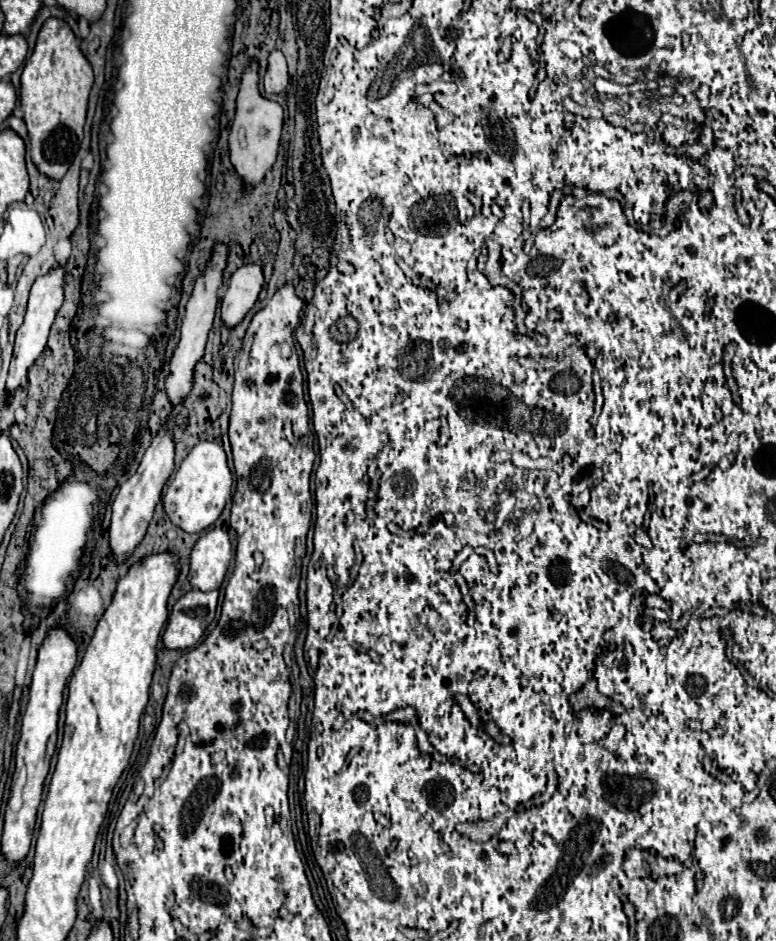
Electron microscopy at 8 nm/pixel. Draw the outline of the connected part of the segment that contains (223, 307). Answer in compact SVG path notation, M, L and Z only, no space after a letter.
M242 265L234 271L220 303L220 317L228 329L234 329L254 307L262 283L264 277L258 265Z

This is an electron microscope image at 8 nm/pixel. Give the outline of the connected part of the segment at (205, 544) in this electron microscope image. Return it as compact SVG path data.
M208 529L192 549L188 579L200 591L218 589L232 559L230 537L224 529Z

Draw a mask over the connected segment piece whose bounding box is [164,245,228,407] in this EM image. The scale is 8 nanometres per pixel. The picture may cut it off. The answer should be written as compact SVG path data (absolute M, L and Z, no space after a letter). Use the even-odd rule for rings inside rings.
M226 245L214 247L214 255L212 255L210 263L206 265L206 273L202 277L198 277L198 281L194 285L194 293L186 303L186 313L184 313L182 325L180 325L180 341L172 353L170 369L168 369L168 375L164 381L166 395L174 407L182 407L184 401L188 399L192 387L194 387L194 369L204 355L206 337L208 337L208 331L210 331L212 321L214 321L214 311L216 311L216 303L218 303L218 289L222 285L222 269L226 265L226 253L228 253Z

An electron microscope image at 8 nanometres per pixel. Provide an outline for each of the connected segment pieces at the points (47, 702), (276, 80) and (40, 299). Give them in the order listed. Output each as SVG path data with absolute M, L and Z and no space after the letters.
M50 627L48 635L38 651L38 663L34 669L34 679L30 685L30 699L22 719L20 739L16 743L16 765L12 777L12 795L6 805L2 851L10 861L22 861L30 849L32 831L36 825L36 811L42 801L44 779L50 769L52 755L56 751L58 737L58 711L62 705L62 695L68 677L76 665L76 643L66 631L66 627Z
M274 49L268 55L268 69L264 75L264 89L266 93L284 93L288 87L288 71L286 71L286 59L282 51Z
M56 265L54 269L50 269L46 275L38 277L30 289L30 299L28 299L28 311L24 317L22 327L16 333L16 345L14 345L14 357L10 363L10 371L8 371L8 381L6 387L8 391L18 389L24 379L26 373L30 369L30 365L34 363L34 359L42 353L42 349L46 347L46 339L50 333L50 325L60 309L60 305L64 303L64 277L66 277L66 267L64 265Z

